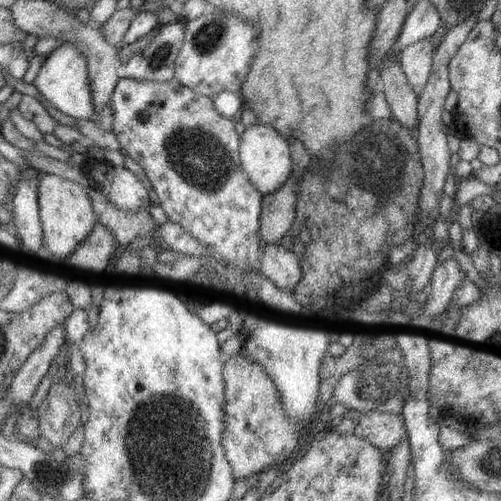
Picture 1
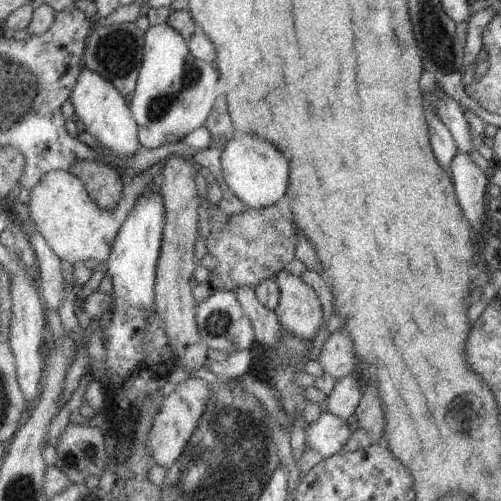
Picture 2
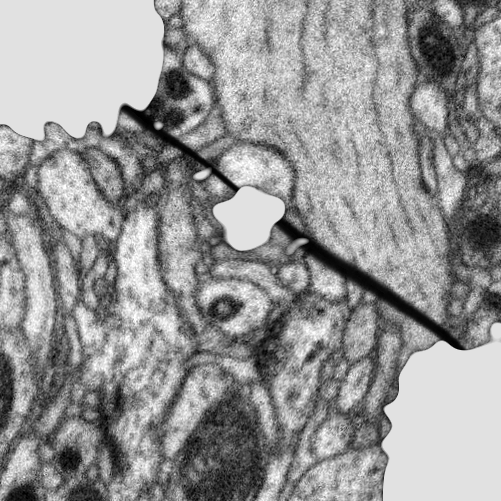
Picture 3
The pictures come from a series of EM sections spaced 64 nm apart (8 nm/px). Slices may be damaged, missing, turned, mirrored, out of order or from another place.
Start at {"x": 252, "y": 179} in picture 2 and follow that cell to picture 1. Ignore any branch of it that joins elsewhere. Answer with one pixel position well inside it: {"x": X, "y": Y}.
{"x": 266, "y": 157}

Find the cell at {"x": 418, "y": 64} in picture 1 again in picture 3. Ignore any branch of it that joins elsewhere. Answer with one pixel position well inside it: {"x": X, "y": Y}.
{"x": 430, "y": 102}

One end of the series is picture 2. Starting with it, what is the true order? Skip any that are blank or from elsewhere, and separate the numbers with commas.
2, 3, 1

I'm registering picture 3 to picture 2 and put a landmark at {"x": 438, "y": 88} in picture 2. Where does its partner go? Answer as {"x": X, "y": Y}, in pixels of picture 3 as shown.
{"x": 432, "y": 93}

